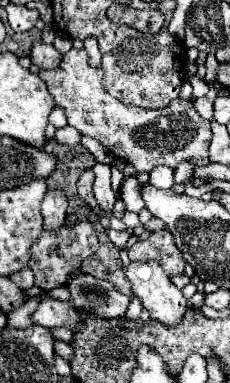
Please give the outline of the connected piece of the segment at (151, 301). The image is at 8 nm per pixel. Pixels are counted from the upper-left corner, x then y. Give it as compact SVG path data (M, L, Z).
M130 262L124 274L132 282L132 292L142 300L152 320L164 326L178 326L188 308L182 292L170 282L158 262Z

